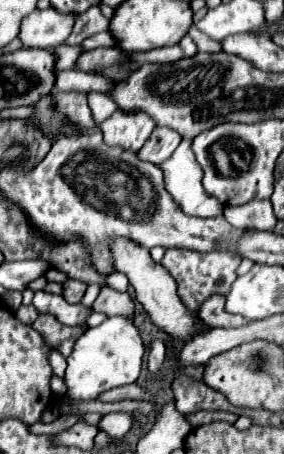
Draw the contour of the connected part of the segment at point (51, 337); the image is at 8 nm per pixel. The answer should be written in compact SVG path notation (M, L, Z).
M41 314L35 322L33 322L33 328L37 332L41 332L41 336L47 340L47 344L51 348L57 348L57 344L69 336L81 336L83 330L79 326L65 326L61 324L55 316L51 314Z

